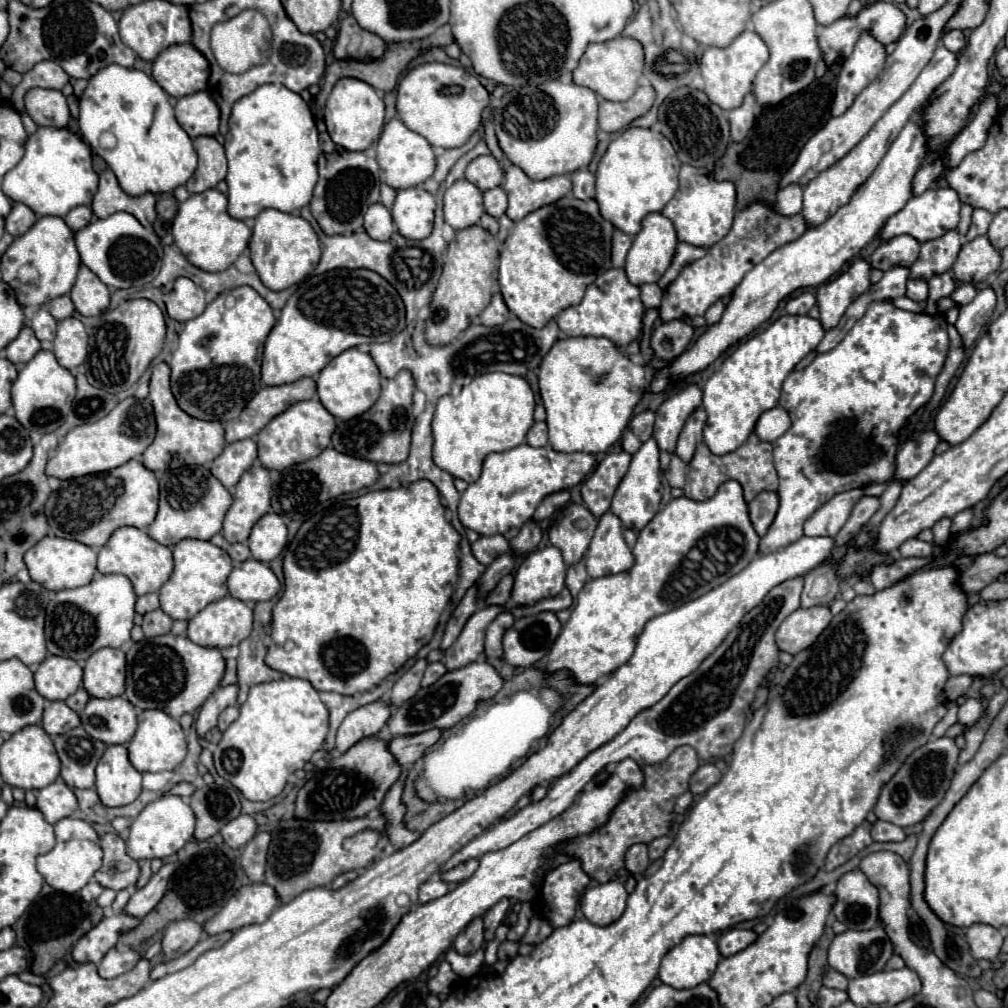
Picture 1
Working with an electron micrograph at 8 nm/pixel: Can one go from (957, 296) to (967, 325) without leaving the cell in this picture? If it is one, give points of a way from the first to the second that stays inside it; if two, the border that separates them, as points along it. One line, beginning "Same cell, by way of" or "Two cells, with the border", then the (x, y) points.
Two cells, with the border (958, 307), (970, 303), (970, 301), (972, 301), (972, 299), (976, 297), (978, 288)

